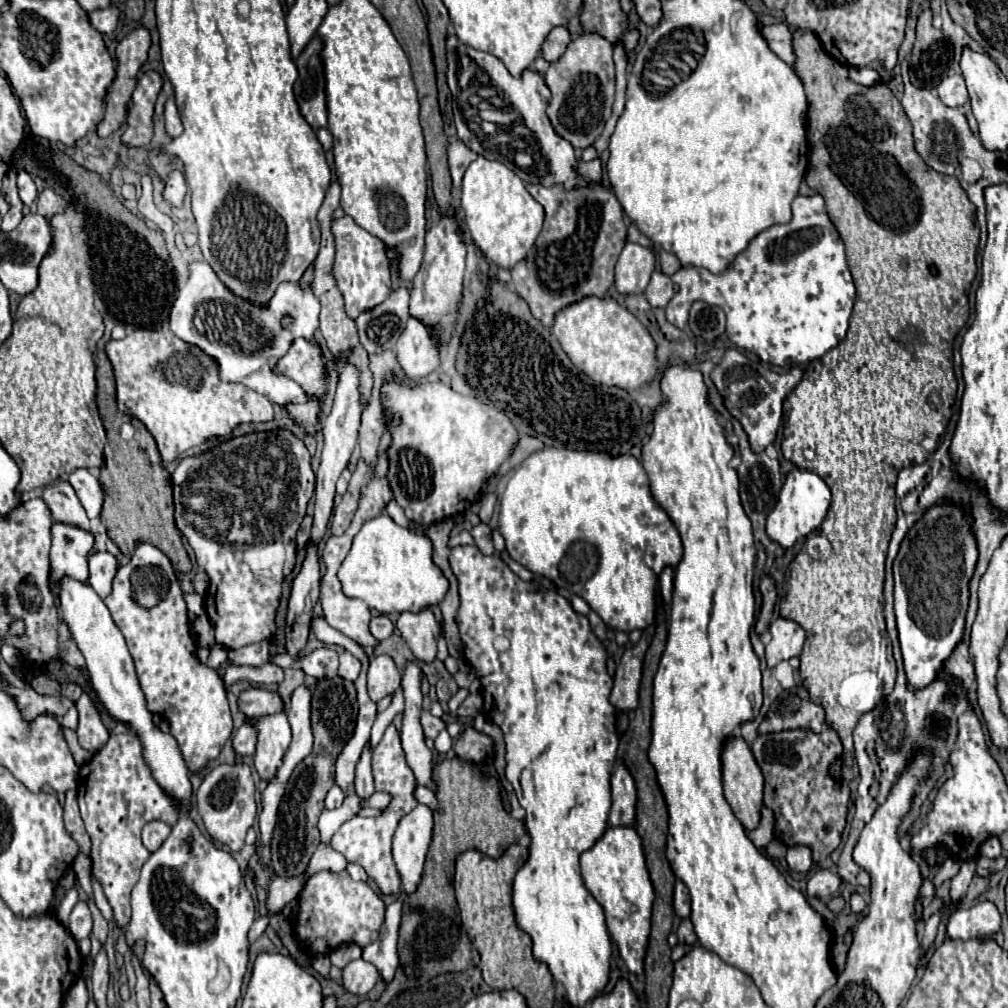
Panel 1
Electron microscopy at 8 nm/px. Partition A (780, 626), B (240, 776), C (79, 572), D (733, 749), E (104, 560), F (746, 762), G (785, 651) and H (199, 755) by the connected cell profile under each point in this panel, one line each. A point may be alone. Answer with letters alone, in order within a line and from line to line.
A G
B
C
D F
E
H

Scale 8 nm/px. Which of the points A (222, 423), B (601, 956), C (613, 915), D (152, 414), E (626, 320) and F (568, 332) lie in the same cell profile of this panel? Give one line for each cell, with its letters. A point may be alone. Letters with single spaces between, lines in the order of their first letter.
A D
B
C
E F

